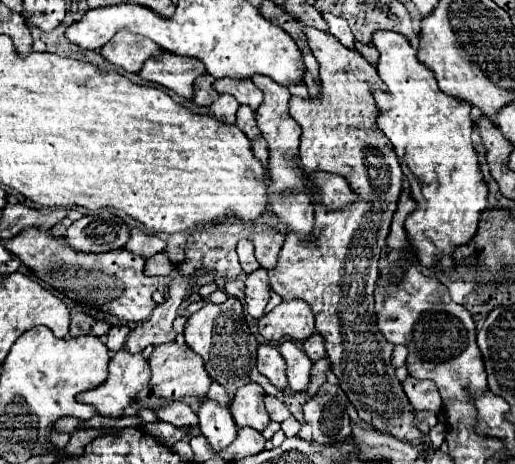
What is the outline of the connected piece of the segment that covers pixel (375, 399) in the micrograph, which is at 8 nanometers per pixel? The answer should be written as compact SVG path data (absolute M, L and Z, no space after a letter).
M304 26L304 34L308 38L308 46L314 52L318 64L320 64L320 94L316 98L290 98L290 112L294 114L294 120L302 128L300 136L300 164L306 172L324 170L334 172L340 176L346 176L350 186L358 192L358 202L352 204L346 210L328 212L326 208L316 208L314 212L314 240L310 244L302 244L302 240L284 240L284 246L280 250L278 266L270 270L270 284L272 290L282 296L282 300L306 300L316 316L316 330L326 338L326 350L332 364L332 370L336 378L340 380L342 390L348 394L350 402L358 410L360 418L370 422L376 430L388 432L398 440L418 440L422 432L414 426L414 410L410 408L410 402L406 400L406 394L402 390L402 384L394 376L394 368L390 366L390 356L394 346L390 346L384 336L380 334L376 326L376 314L374 314L374 284L380 276L378 272L378 260L380 252L386 244L386 236L390 230L390 220L396 210L396 200L402 190L402 170L398 156L386 140L384 132L376 126L378 108L372 96L372 88L380 86L380 78L376 74L376 68L366 62L366 58L358 50L350 50L340 44L336 36L330 32L316 30L312 26Z

